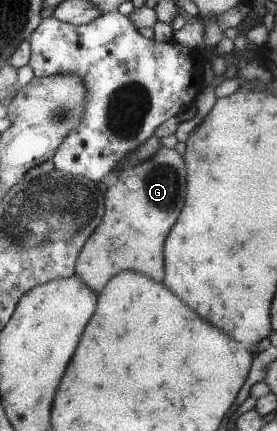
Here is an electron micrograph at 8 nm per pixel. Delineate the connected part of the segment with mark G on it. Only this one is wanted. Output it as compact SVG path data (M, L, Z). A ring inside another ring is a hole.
M160 147L151 159L135 167L120 169L115 182L104 190L105 212L98 232L90 235L81 248L74 275L96 294L120 271L132 270L162 280L162 242L180 214L186 188L184 156L175 149Z

